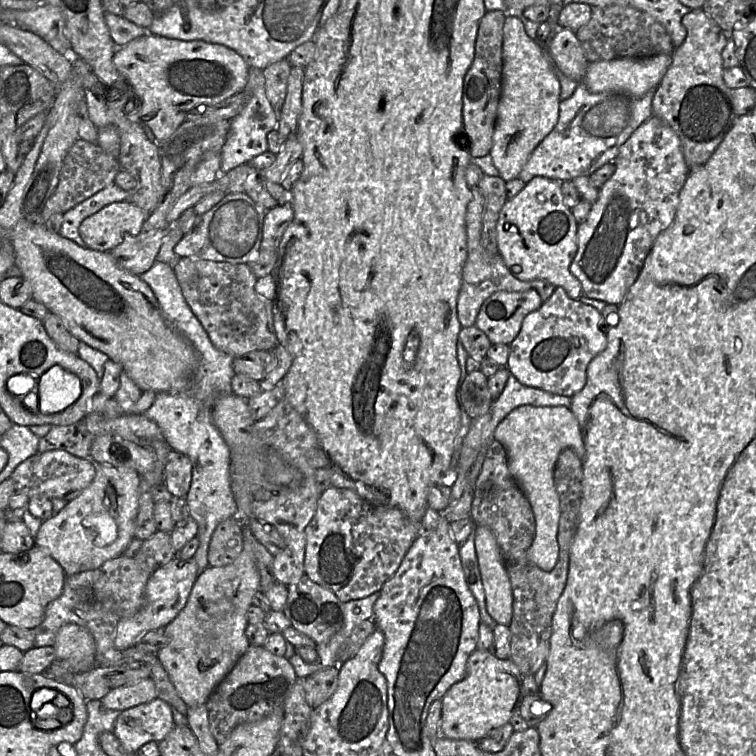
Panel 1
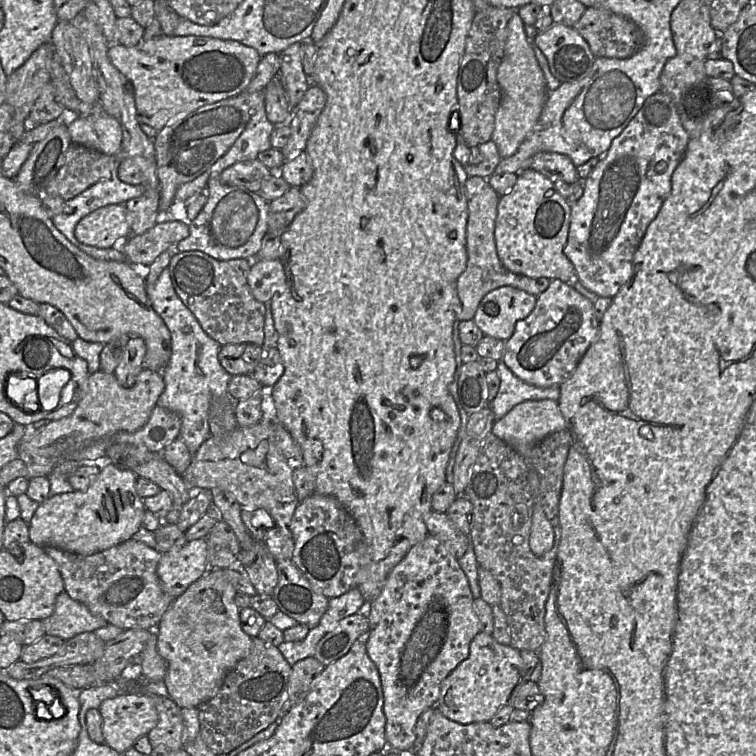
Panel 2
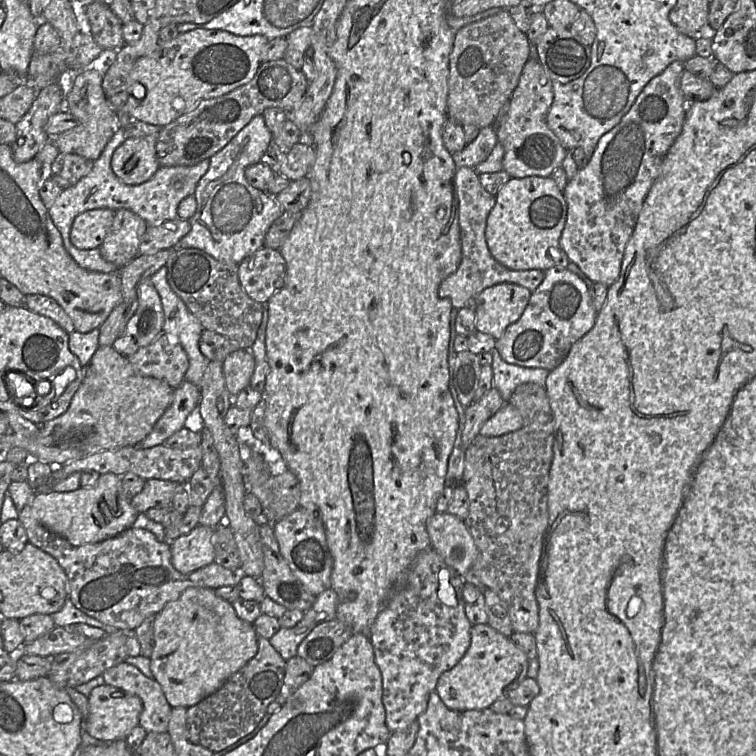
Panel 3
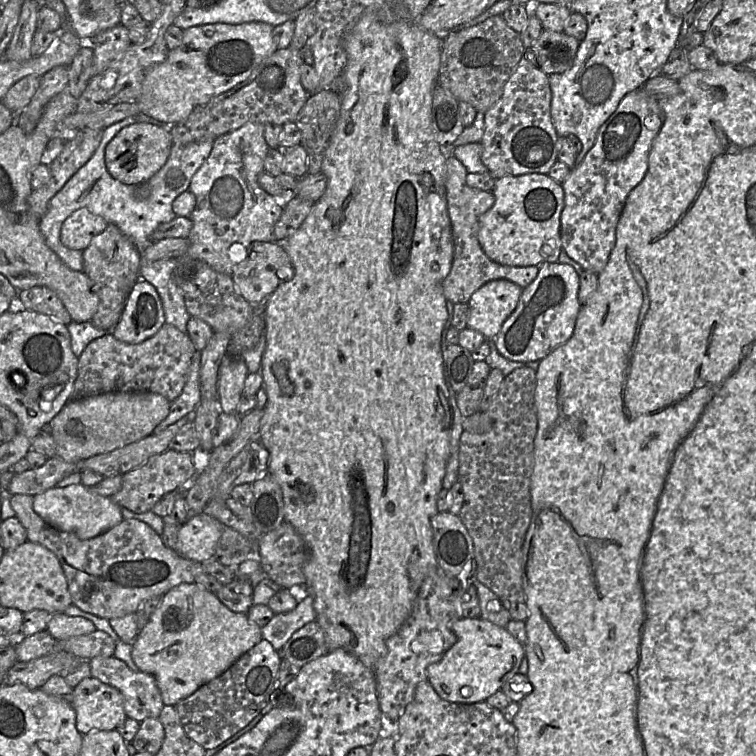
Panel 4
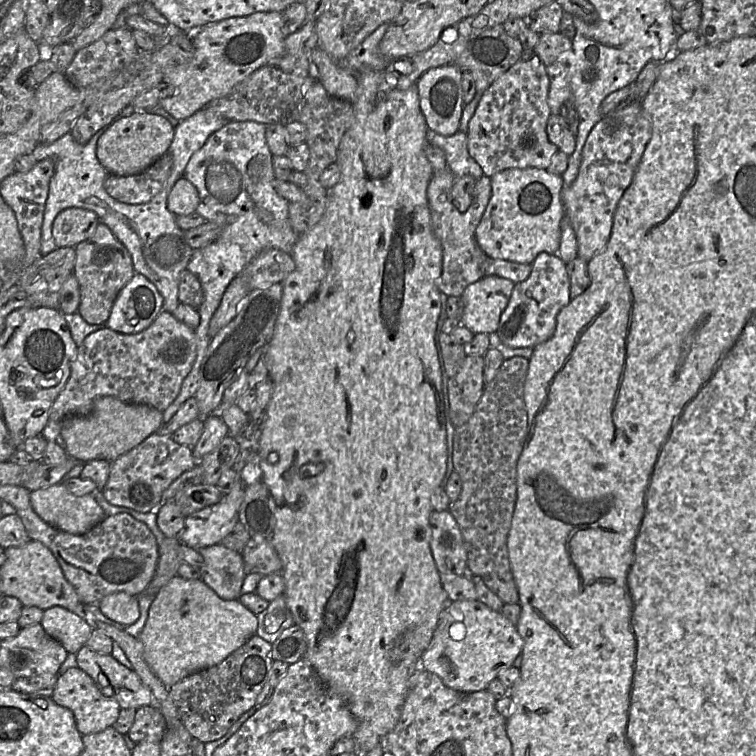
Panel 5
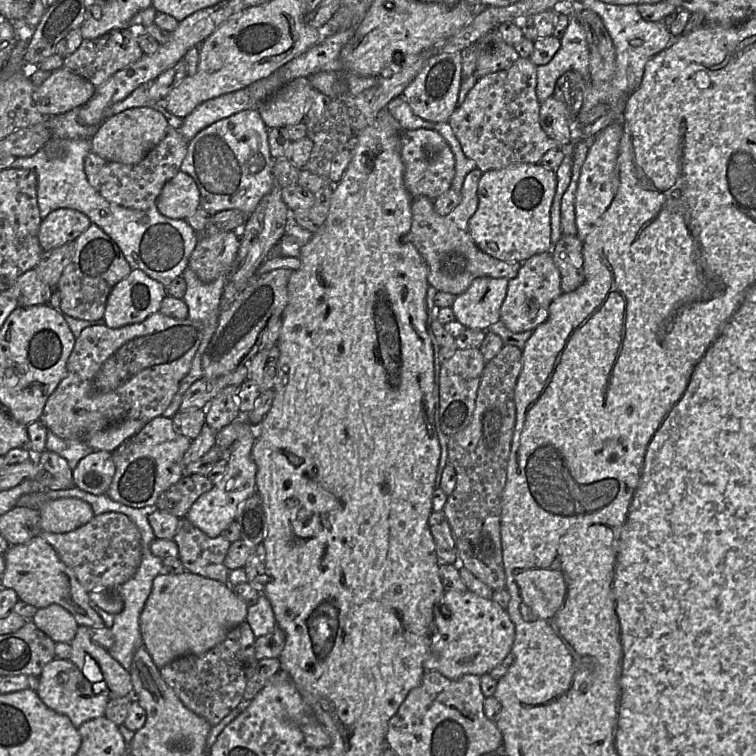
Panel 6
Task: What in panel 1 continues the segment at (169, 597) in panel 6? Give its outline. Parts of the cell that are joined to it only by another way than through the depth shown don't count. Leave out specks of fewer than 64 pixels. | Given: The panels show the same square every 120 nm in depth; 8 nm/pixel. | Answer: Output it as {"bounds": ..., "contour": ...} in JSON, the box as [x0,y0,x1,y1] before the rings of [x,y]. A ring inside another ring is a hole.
{"bounds":[157,540,260,708],"contour":[[[245,540],[241,554],[233,563],[221,567],[208,566],[199,574],[187,603],[163,628],[168,643],[157,651],[157,657],[188,708],[206,704],[216,687],[250,646],[245,633],[248,625],[247,611],[253,604],[253,597],[257,591],[260,591],[260,576],[251,543]]]}

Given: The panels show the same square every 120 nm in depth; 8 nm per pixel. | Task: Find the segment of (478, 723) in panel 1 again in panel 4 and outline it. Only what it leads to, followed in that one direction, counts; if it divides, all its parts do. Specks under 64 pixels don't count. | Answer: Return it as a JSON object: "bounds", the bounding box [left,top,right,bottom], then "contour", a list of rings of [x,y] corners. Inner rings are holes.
{"bounds":[427,618,525,704],"contour":[[[459,618],[452,630],[457,637],[456,643],[447,650],[442,659],[427,667],[427,679],[444,700],[454,703],[471,704],[485,701],[496,691],[501,690],[503,684],[518,673],[518,669],[525,656],[524,646],[518,642],[506,628],[479,618]]]}

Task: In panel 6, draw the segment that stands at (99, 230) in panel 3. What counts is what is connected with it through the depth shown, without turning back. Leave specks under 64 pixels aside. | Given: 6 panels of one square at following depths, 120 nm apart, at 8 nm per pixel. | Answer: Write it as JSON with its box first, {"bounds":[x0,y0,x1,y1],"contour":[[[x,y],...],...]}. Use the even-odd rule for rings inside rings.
{"bounds":[38,208,91,251],"contour":[[[68,208],[52,211],[42,219],[38,239],[42,251],[50,251],[75,241],[91,225],[83,213]]]}

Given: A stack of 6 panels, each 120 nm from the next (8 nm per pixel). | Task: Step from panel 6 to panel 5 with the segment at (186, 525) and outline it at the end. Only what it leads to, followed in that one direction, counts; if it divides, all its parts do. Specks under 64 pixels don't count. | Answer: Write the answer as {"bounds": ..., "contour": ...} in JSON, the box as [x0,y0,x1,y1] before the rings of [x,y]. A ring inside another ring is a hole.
{"bounds":[197,543,245,600],"contour":[[[222,543],[197,550],[203,557],[199,567],[201,580],[224,600],[238,599],[245,578],[245,565],[241,554]]]}

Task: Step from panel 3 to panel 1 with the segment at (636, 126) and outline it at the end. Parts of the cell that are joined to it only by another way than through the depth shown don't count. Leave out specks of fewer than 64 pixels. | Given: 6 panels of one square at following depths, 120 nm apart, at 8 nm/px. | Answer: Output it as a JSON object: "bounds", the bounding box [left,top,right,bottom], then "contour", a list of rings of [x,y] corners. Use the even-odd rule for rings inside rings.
{"bounds":[570,115,689,306],"contour":[[[654,115],[643,122],[619,148],[618,155],[614,160],[614,165],[616,169],[610,179],[599,188],[598,198],[593,204],[591,204],[591,209],[587,219],[583,223],[578,224],[578,249],[570,265],[570,272],[579,280],[582,287],[582,294],[591,299],[600,300],[607,304],[615,304],[619,306],[623,302],[630,287],[636,281],[643,267],[644,261],[651,251],[656,238],[662,231],[667,229],[672,224],[679,204],[679,194],[687,179],[689,167],[685,161],[681,141],[678,135],[670,126]]]}

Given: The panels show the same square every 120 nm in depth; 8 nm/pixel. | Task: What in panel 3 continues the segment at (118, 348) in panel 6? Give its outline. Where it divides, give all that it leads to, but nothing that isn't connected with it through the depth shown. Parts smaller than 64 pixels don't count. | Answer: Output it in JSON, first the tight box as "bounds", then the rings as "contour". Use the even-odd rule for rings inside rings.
{"bounds":[127,333,189,389],"contour":[[[165,333],[129,355],[127,360],[142,375],[164,380],[173,389],[183,383],[189,366],[182,346]]]}

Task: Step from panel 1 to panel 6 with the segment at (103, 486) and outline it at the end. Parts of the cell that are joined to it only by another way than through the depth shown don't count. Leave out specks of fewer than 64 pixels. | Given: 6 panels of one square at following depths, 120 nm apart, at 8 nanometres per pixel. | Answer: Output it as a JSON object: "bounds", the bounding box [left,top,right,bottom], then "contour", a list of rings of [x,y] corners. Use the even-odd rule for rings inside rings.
{"bounds":[40,498,95,533],"contour":[[[78,498],[48,501],[40,509],[41,531],[66,533],[88,523],[95,515],[90,504]]]}

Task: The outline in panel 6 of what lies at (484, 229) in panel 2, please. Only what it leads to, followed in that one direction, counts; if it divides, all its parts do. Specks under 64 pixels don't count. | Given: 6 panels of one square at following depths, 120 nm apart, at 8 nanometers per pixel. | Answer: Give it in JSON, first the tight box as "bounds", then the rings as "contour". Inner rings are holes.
{"bounds":[409,168,522,296],"contour":[[[475,168],[464,178],[461,187],[461,201],[448,215],[441,216],[433,208],[433,200],[426,196],[412,198],[412,221],[409,240],[414,244],[428,267],[429,288],[454,296],[467,290],[473,280],[480,277],[513,279],[522,263],[504,262],[482,252],[473,242],[469,233],[468,221],[478,207],[478,183],[482,171]]]}

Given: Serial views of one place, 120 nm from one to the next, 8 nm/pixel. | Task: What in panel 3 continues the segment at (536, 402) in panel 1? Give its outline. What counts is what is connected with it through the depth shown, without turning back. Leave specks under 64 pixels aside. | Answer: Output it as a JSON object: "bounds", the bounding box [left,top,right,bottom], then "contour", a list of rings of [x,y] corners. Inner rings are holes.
{"bounds":[492,348,549,403],"contour":[[[496,348],[492,354],[493,386],[496,388],[505,403],[512,396],[515,389],[524,383],[536,383],[545,388],[549,370],[510,364],[504,361]]]}

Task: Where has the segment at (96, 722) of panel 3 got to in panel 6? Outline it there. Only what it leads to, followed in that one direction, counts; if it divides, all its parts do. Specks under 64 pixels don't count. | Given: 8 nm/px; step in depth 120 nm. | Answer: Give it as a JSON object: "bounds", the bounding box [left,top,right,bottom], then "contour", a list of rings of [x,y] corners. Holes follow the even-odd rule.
{"bounds":[36,659,109,728],"contour":[[[54,659],[47,663],[38,676],[36,693],[47,707],[57,713],[66,715],[75,728],[84,722],[105,715],[109,701],[106,682],[91,683],[77,666],[69,659]]]}

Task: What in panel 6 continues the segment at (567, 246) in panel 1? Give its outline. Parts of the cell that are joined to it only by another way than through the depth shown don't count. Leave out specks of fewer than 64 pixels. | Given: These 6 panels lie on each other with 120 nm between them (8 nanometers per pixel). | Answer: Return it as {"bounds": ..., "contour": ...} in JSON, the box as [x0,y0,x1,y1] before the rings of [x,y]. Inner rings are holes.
{"bounds":[468,163,556,263],"contour":[[[521,163],[483,172],[478,183],[478,207],[468,221],[475,245],[504,262],[523,263],[536,254],[550,253],[550,209],[556,185],[555,171],[539,163]]]}

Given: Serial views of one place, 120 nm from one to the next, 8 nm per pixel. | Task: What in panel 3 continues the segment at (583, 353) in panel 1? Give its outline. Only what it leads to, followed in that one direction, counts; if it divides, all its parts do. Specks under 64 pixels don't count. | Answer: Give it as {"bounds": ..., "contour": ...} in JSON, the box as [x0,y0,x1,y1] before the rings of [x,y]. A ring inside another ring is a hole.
{"bounds":[495,268,596,371],"contour":[[[551,268],[544,272],[543,281],[531,292],[522,316],[506,328],[504,334],[496,340],[495,348],[501,358],[510,364],[551,371],[564,361],[571,347],[592,329],[596,315],[585,283],[567,268]]]}

